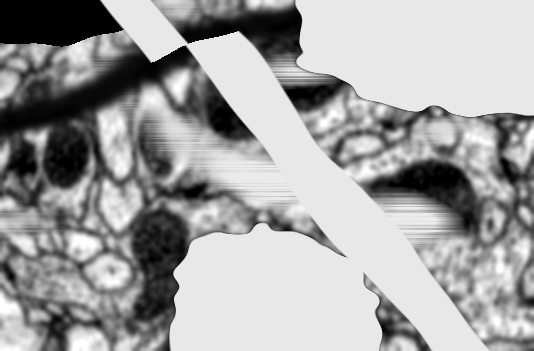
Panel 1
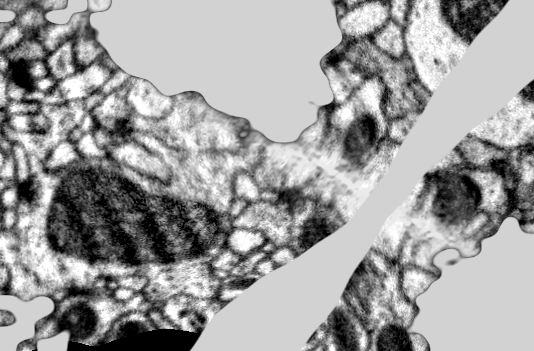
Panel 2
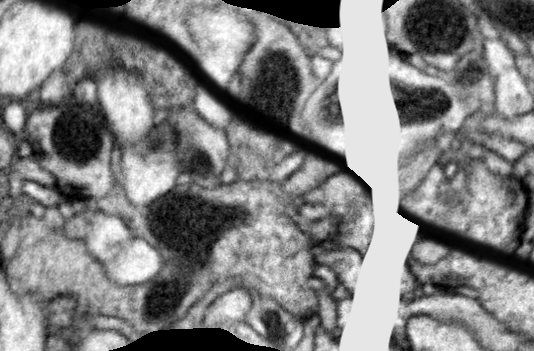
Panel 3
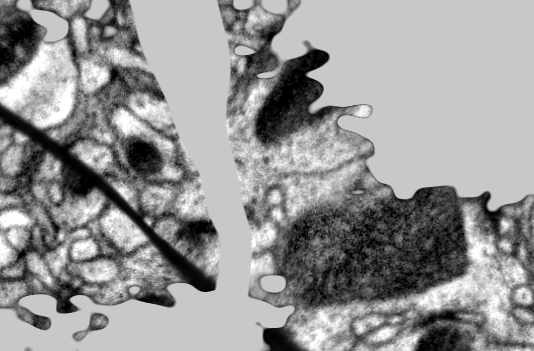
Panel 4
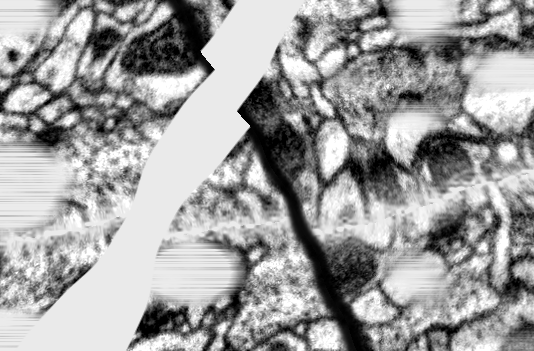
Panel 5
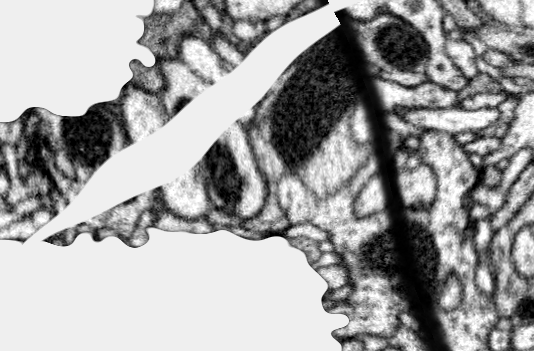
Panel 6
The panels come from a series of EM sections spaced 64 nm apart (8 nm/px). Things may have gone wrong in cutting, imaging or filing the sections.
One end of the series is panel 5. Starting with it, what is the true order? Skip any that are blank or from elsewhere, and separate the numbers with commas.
5, 3, 1, 6, 2, 4

